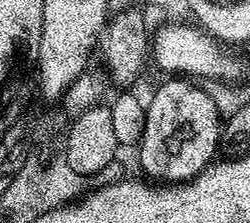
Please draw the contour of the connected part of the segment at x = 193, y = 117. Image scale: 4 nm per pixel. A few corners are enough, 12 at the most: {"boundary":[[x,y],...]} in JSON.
{"boundary":[[166,81],[146,104],[138,164],[151,181],[199,176],[219,151],[205,87]]}

